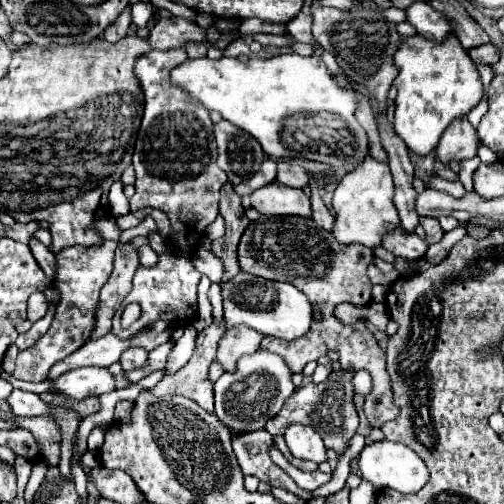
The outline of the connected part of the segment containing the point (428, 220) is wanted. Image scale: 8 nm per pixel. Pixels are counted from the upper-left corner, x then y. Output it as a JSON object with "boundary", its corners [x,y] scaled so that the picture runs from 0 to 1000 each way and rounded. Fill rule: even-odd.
{"boundary":[[[837,431],[837,450],[845,454],[845,470],[853,482],[873,482],[881,470],[881,454],[873,450],[869,435],[857,431]]]}

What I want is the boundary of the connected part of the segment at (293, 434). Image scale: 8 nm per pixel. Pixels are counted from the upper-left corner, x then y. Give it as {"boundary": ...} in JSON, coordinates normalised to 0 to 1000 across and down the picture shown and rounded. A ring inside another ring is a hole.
{"boundary":[[[575,843],[563,871],[567,871],[579,903],[591,907],[591,911],[611,911],[611,915],[623,915],[623,919],[639,919],[639,915],[651,911],[643,875],[619,847]]]}

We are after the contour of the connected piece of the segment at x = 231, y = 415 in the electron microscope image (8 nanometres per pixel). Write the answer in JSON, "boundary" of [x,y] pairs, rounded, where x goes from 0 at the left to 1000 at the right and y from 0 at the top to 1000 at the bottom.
{"boundary":[[[512,692],[508,700],[500,700],[492,708],[476,708],[476,716],[468,720],[468,740],[440,744],[442,740],[440,726],[433,718],[423,718],[413,750],[425,762],[425,784],[429,784],[425,819],[468,863],[524,851],[528,835],[540,831],[560,812],[567,792],[583,780],[579,736],[571,732],[567,716],[560,716],[556,704],[520,696],[520,692]]]}

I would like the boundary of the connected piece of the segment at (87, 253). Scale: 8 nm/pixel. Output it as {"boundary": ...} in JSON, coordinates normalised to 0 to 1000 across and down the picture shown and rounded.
{"boundary":[[[206,478],[206,486],[198,490],[135,490],[123,502],[111,506],[111,544],[107,550],[107,569],[119,581],[119,601],[111,609],[111,629],[103,637],[103,649],[95,653],[95,661],[71,677],[71,685],[63,685],[52,696],[40,696],[36,712],[32,712],[32,732],[28,732],[28,748],[44,752],[44,756],[91,756],[95,752],[95,732],[111,720],[123,716],[127,708],[135,708],[139,700],[147,700],[151,692],[159,692],[159,685],[167,685],[179,665],[183,653],[190,649],[190,605],[194,605],[194,585],[202,565],[214,558],[218,542],[222,542],[222,518],[226,518],[226,498],[230,498],[230,482],[226,478]]]}

